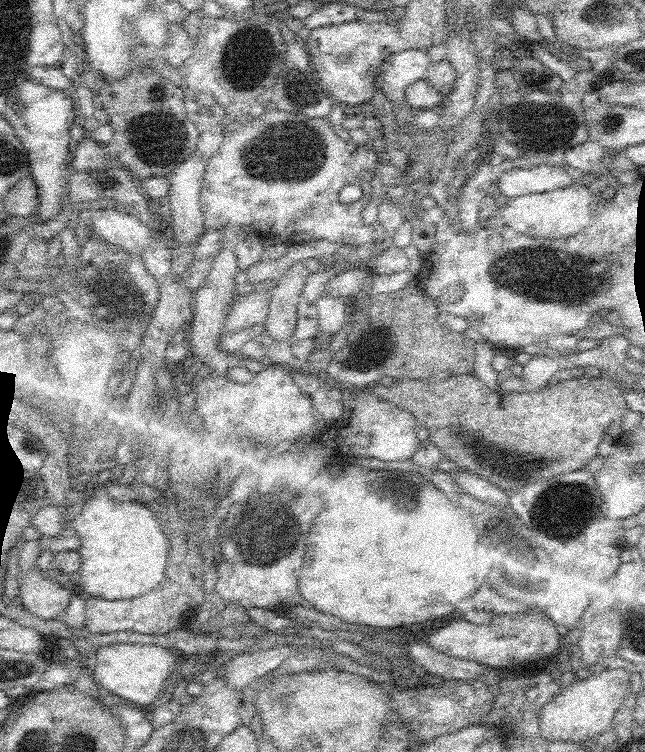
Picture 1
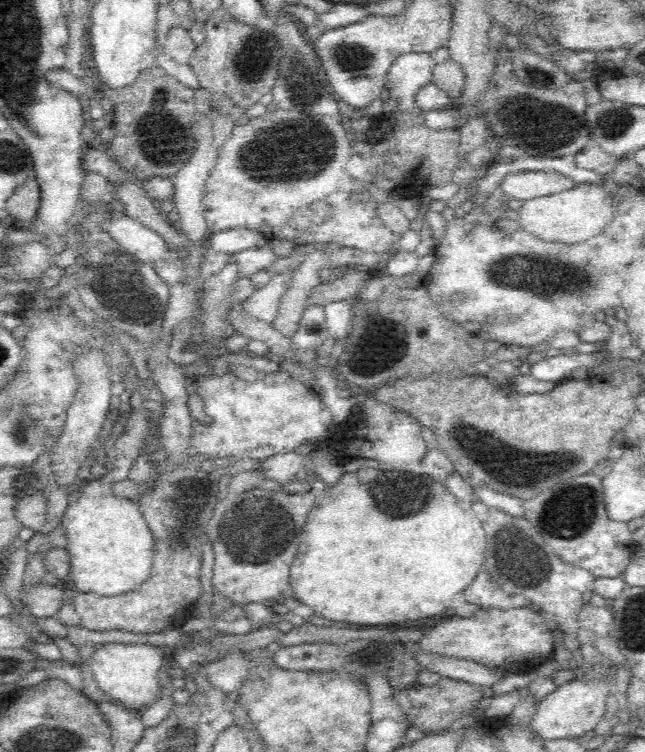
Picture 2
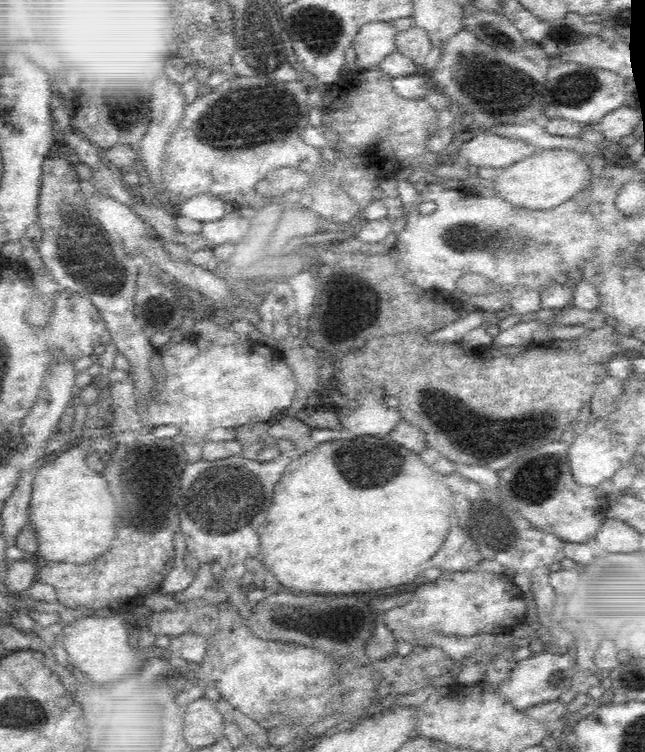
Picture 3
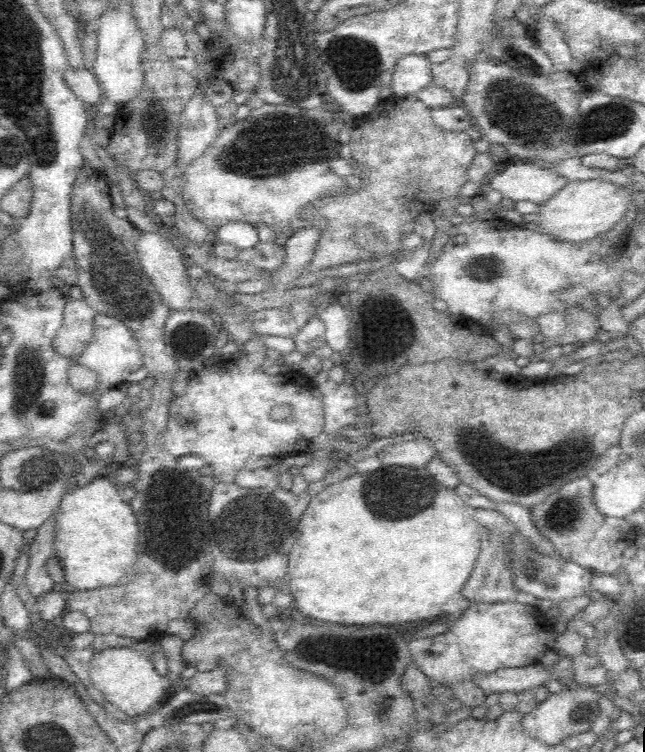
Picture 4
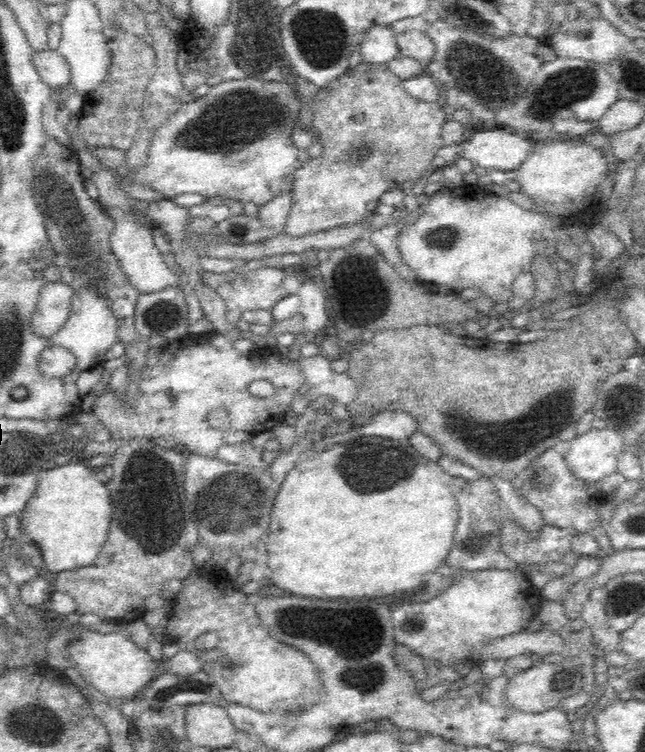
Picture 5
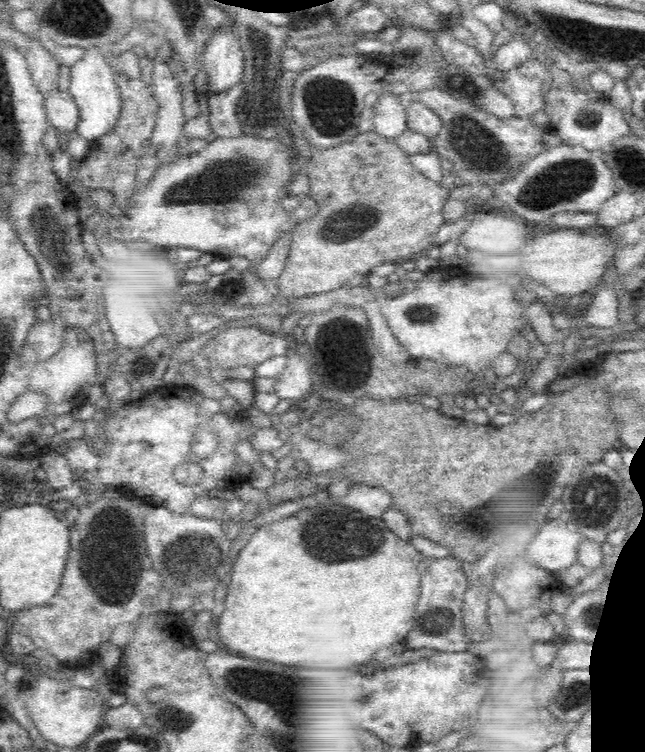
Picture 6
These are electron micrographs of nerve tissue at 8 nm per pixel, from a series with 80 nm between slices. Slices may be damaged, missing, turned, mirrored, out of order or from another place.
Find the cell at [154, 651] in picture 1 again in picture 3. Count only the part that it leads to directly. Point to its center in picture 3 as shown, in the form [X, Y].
[99, 646]

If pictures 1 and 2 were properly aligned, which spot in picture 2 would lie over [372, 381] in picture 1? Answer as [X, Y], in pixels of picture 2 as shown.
[379, 383]

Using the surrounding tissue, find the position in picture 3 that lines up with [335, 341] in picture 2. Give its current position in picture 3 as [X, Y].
[303, 310]

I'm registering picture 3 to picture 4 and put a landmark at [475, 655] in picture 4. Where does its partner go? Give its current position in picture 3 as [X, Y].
[446, 623]

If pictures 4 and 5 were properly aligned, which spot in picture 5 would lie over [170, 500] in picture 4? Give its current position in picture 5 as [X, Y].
[149, 479]

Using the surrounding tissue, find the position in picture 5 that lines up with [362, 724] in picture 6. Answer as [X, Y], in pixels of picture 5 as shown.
[413, 651]

